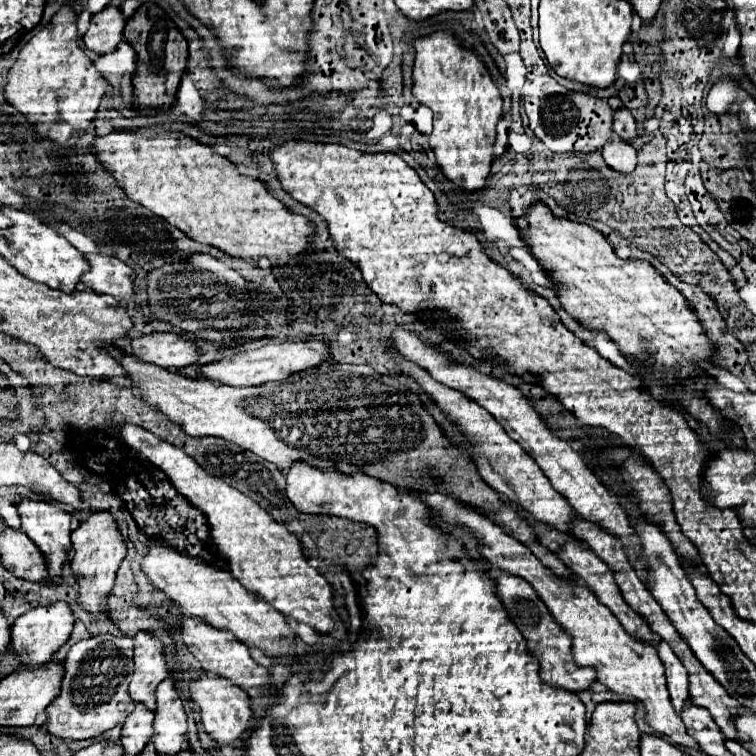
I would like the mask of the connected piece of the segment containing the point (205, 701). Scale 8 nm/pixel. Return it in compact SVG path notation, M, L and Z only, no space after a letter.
M205 673L189 685L189 691L191 691L191 701L197 703L197 707L199 707L201 723L203 723L205 731L219 745L237 741L237 737L241 737L253 725L253 711L249 709L247 693L243 689L239 689L237 685L233 685L229 679Z

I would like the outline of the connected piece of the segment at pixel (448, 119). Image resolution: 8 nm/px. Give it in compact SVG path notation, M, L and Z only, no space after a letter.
M433 33L413 43L417 55L413 65L413 95L433 111L429 147L437 157L441 173L463 191L479 191L491 171L495 125L501 119L501 95L485 65L473 51L457 45L451 33Z

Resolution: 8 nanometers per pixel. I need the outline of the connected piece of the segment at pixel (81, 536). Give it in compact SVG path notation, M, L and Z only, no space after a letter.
M107 511L91 513L89 519L71 533L71 541L75 551L71 559L71 575L77 579L77 585L79 585L79 603L87 613L91 613L93 617L99 617L101 613L107 611L107 597L113 589L115 573L127 555L125 541L121 539L117 523Z

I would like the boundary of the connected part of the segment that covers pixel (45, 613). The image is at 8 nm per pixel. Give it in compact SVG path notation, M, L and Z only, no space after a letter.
M65 601L51 603L49 607L35 607L27 611L25 615L15 619L15 625L11 629L11 651L19 655L21 665L29 669L39 669L53 661L53 655L67 643L71 631L73 631L73 613Z

